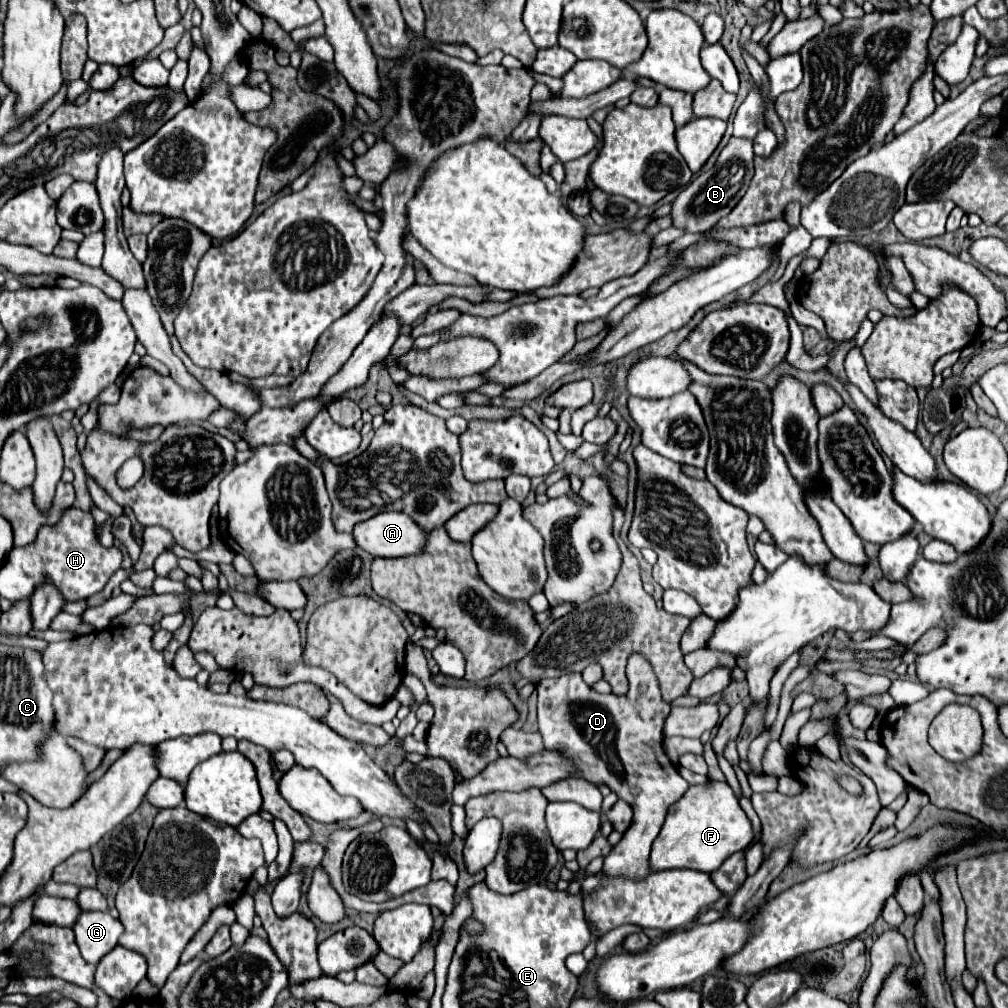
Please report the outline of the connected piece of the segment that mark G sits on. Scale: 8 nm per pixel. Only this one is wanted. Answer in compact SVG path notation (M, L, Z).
M80 912L72 930L82 958L90 964L98 964L100 958L118 944L124 926L108 912Z

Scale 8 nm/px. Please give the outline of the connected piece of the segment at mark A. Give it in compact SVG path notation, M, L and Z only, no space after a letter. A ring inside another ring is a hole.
M380 512L378 516L356 524L354 538L360 548L372 556L400 558L424 552L426 532L404 512Z

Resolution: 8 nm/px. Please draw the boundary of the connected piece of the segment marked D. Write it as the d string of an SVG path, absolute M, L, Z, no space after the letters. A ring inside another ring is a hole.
M633 653L627 663L626 671L630 672L630 683L626 696L614 694L596 694L588 684L584 684L580 674L566 674L554 680L542 680L538 684L538 724L546 750L560 752L566 760L576 766L576 776L596 784L608 786L620 800L630 804L634 816L630 828L622 834L622 840L612 846L610 854L604 860L604 872L610 876L628 876L628 878L644 878L650 874L648 856L654 838L658 836L668 808L680 800L680 796L688 790L688 782L678 774L674 762L662 748L662 728L664 720L670 712L670 704L662 700L656 674L646 658Z

